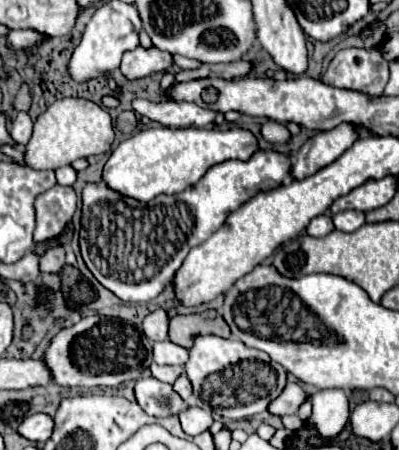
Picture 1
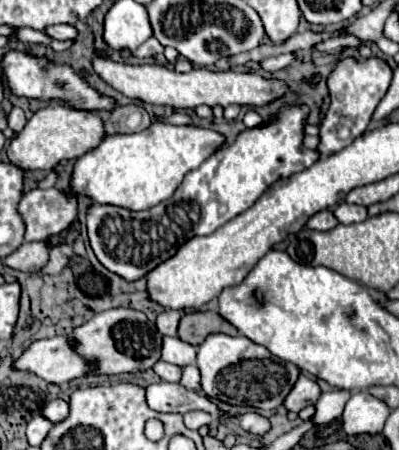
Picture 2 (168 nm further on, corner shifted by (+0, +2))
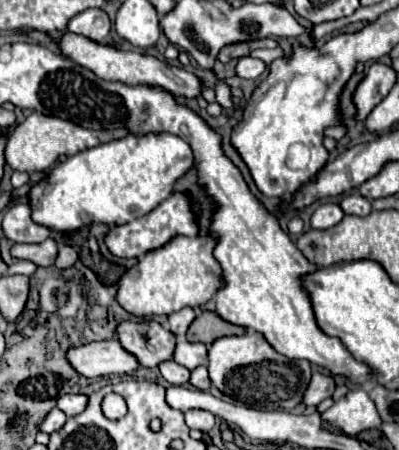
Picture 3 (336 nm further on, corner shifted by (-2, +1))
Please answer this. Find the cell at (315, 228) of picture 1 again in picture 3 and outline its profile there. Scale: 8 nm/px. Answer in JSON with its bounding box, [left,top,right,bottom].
[311,202,343,230]

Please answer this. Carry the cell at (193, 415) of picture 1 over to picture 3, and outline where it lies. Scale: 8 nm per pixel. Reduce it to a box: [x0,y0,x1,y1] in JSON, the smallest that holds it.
[185,410,215,432]

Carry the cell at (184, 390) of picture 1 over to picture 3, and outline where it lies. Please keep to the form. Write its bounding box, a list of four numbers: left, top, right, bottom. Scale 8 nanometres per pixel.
[189,366,211,390]

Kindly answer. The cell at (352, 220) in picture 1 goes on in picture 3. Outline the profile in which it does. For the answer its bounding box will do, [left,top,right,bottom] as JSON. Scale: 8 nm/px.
[341,192,373,216]

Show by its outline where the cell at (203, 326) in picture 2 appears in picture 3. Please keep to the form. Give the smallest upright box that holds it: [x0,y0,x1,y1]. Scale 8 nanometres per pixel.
[187,312,247,344]

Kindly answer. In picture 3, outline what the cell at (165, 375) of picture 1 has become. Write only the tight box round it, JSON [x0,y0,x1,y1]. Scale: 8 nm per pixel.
[159,360,191,386]

